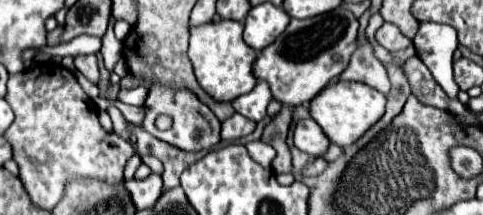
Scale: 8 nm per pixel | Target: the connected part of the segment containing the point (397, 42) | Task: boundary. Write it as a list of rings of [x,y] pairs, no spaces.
[[[384,22],[384,26],[376,32],[376,40],[390,52],[404,50],[412,44],[410,38],[404,38],[404,34],[400,34],[400,30],[394,24],[388,24],[388,22]]]

